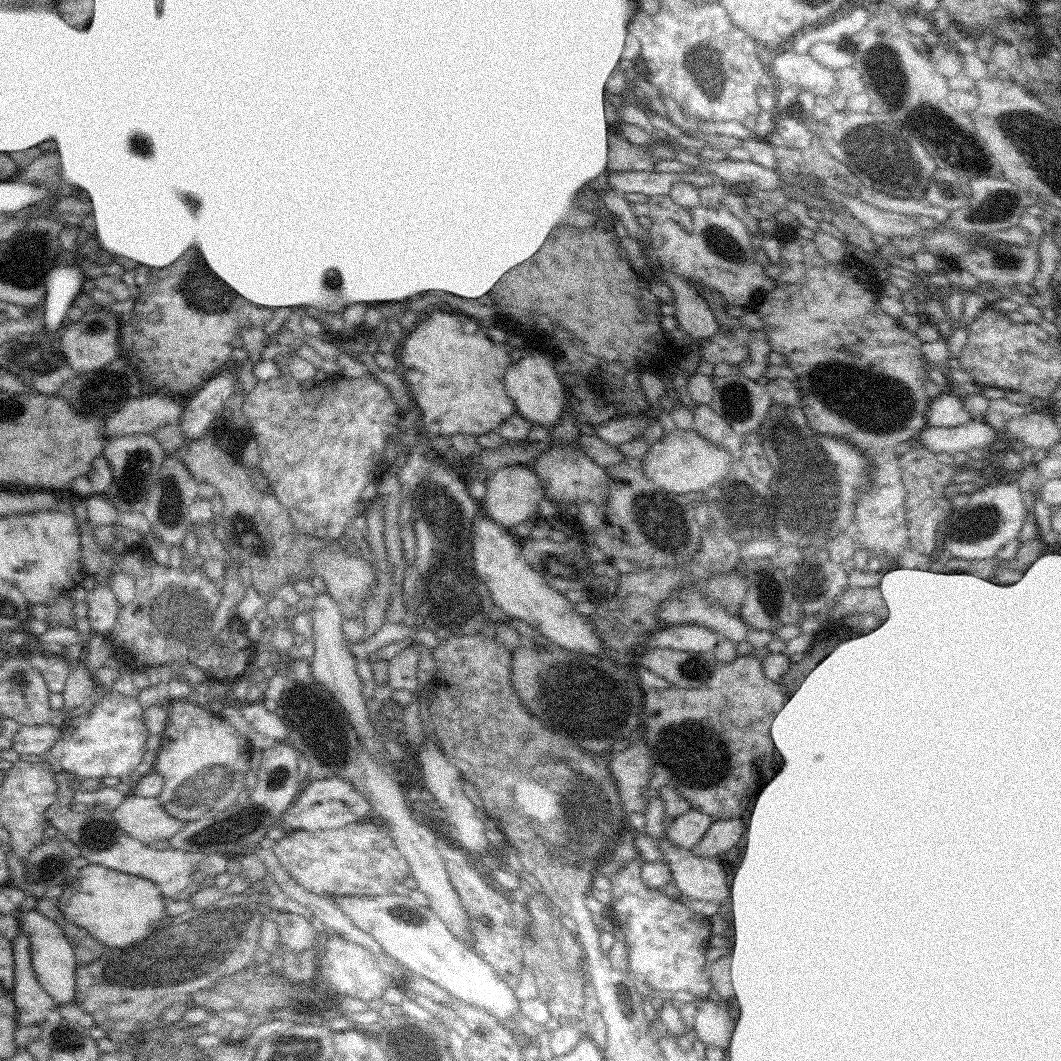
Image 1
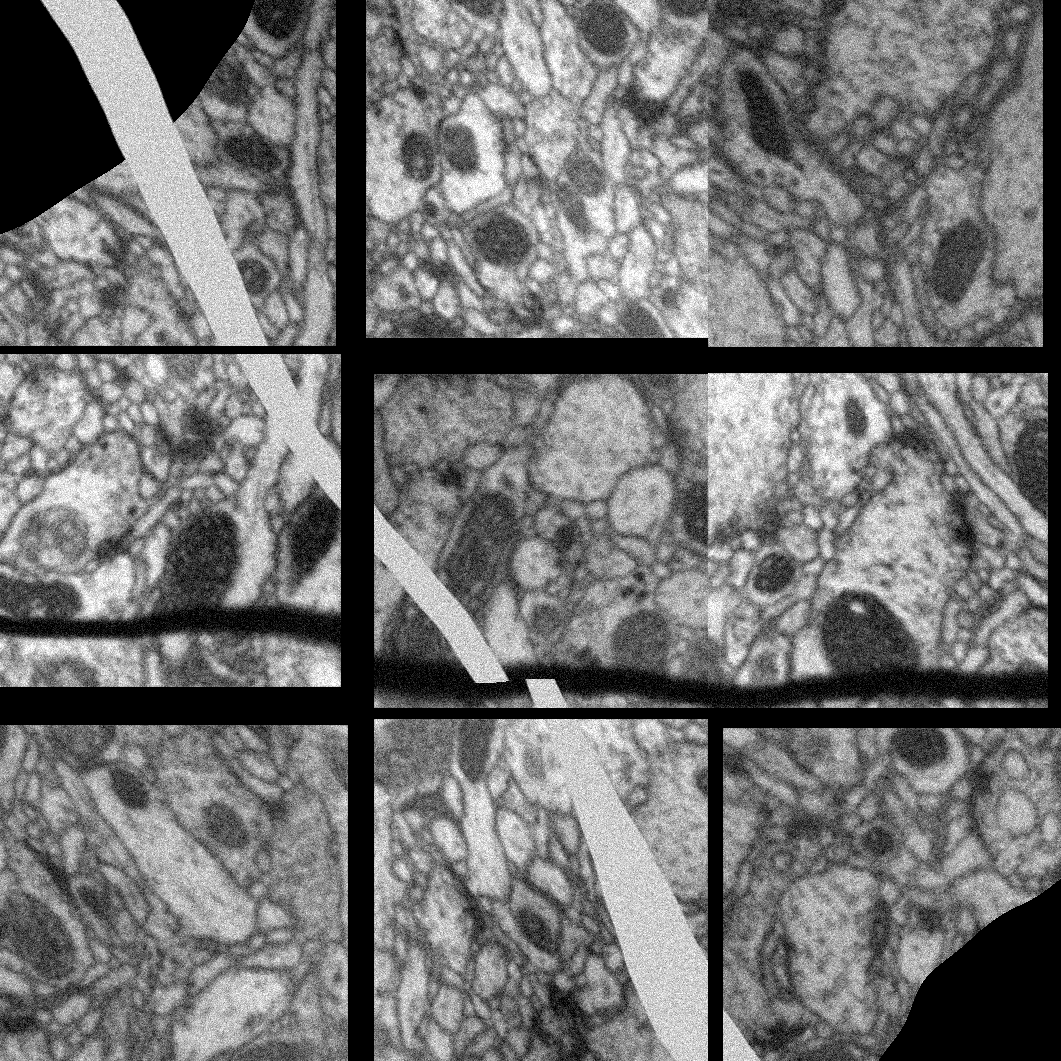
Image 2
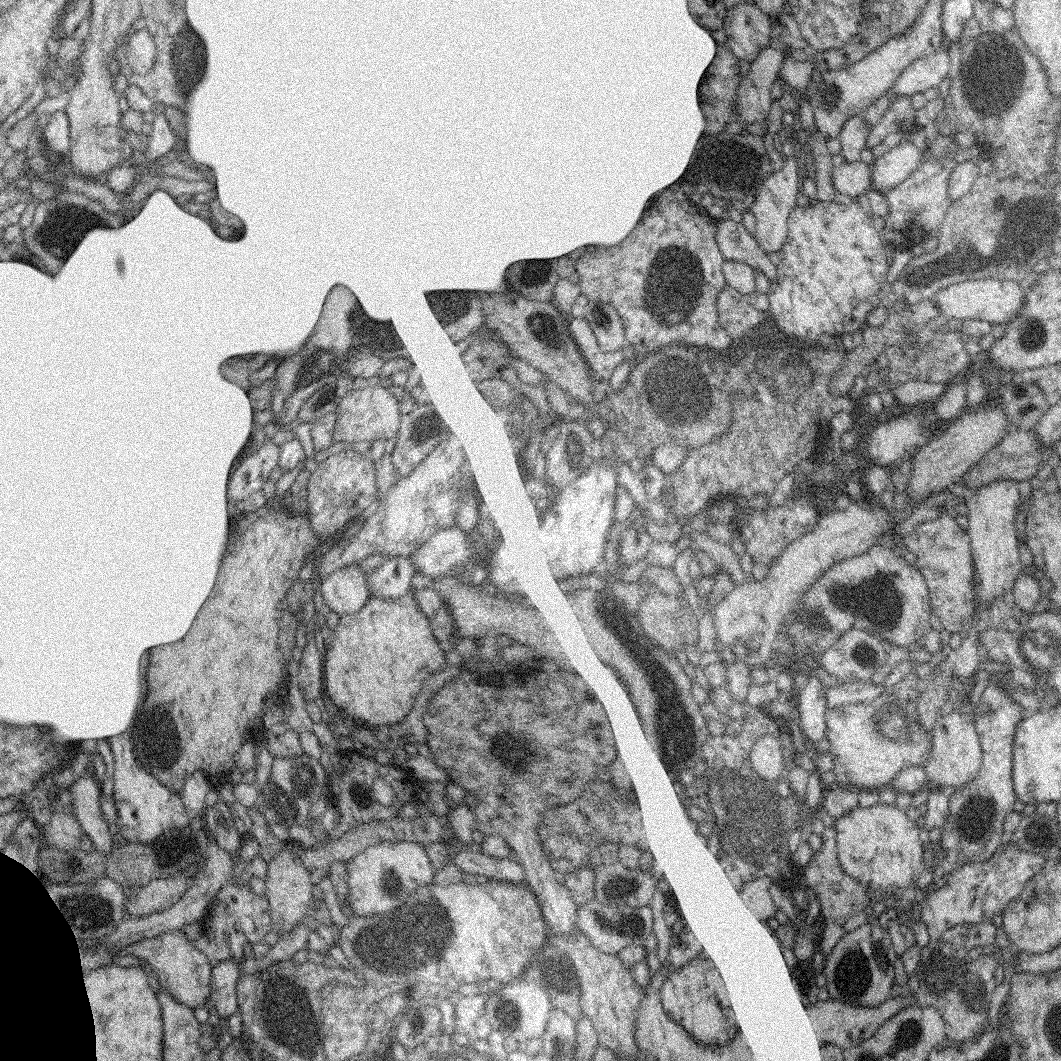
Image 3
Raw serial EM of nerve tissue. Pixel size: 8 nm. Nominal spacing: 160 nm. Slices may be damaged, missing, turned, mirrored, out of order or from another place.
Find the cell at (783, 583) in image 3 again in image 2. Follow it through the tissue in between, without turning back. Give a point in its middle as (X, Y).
(298, 476)

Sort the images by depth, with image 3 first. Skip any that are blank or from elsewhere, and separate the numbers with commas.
3, 1, 2

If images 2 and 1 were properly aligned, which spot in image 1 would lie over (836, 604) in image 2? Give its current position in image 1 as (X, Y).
(808, 386)

